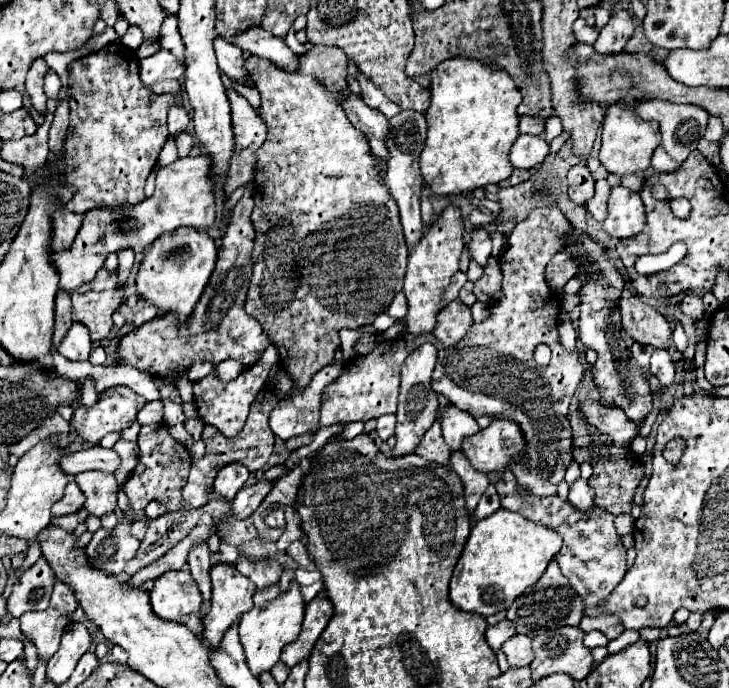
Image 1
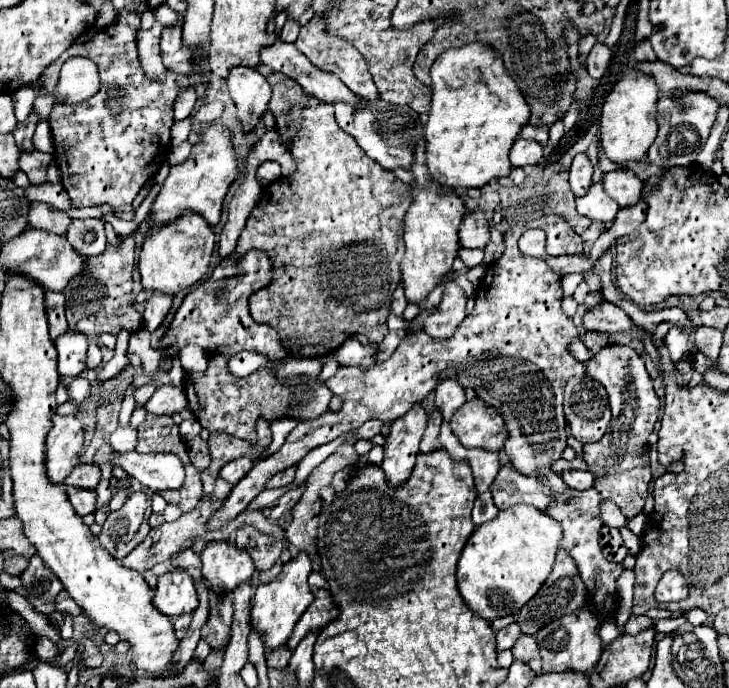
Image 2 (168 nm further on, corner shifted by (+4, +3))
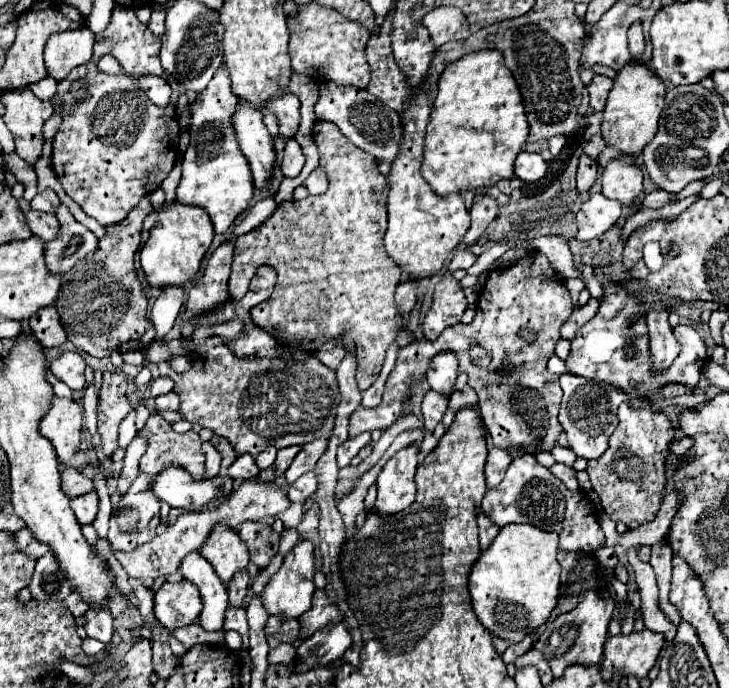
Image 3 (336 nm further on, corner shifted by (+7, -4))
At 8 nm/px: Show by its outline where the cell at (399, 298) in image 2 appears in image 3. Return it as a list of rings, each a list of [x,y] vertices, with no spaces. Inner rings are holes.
[[[405,280],[397,286],[397,292],[395,292],[395,300],[397,300],[397,306],[399,306],[399,312],[401,314],[409,314],[411,308],[415,306],[417,302],[417,282],[415,280]]]

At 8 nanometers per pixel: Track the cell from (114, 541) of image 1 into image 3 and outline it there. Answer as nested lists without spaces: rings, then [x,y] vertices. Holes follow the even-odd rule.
[[[139,474],[135,478],[135,482],[131,484],[131,488],[123,494],[123,498],[119,502],[119,510],[117,510],[117,514],[111,516],[111,524],[109,524],[107,540],[111,542],[113,550],[131,552],[139,544],[149,542],[157,534],[155,530],[161,524],[161,516],[159,516],[161,500],[151,492],[151,484],[153,484],[153,476],[151,474]]]

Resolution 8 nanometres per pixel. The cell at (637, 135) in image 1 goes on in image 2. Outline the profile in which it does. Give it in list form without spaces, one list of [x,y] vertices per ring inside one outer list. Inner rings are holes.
[[[628,71],[610,91],[602,105],[600,117],[600,147],[612,163],[628,163],[640,161],[648,147],[656,139],[656,101],[660,93],[652,77],[644,77],[644,73]]]

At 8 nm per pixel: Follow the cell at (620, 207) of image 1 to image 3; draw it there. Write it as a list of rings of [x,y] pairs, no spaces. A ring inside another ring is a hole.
[[[611,160],[603,172],[603,194],[619,200],[621,204],[633,204],[643,190],[643,172],[633,162]]]

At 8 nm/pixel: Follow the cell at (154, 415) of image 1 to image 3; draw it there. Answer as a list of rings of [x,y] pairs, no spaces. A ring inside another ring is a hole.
[[[175,392],[157,396],[155,404],[157,404],[157,410],[177,410],[179,408],[179,396]]]

